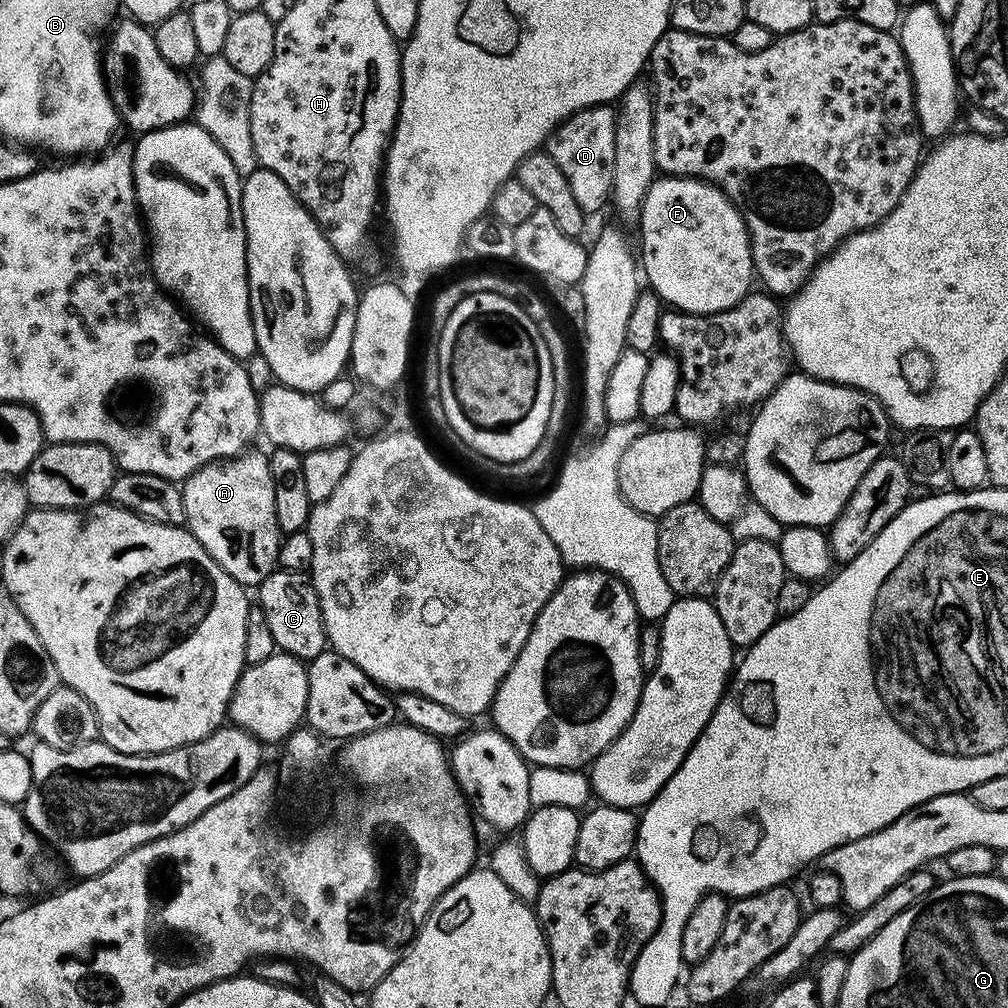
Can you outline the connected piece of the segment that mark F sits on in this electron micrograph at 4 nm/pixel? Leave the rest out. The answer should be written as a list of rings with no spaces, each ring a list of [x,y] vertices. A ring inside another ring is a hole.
[[[661,175],[659,178],[653,179],[652,184],[648,188],[644,200],[638,209],[638,217],[640,216],[640,252],[642,257],[642,272],[648,275],[651,291],[660,297],[665,305],[671,306],[673,309],[679,310],[685,314],[694,316],[709,316],[715,312],[721,312],[727,308],[733,308],[744,296],[747,296],[752,284],[752,264],[754,265],[754,257],[752,254],[752,241],[748,239],[748,225],[740,211],[723,192],[714,184],[708,183],[695,176],[670,176]]]

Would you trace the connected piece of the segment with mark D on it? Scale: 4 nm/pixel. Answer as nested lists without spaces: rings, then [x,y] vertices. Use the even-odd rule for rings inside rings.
[[[596,104],[593,108],[578,110],[567,120],[561,122],[546,141],[548,157],[562,170],[568,183],[570,194],[574,194],[574,202],[586,214],[596,212],[604,203],[609,203],[614,178],[614,134],[616,133],[616,108],[612,104]]]

